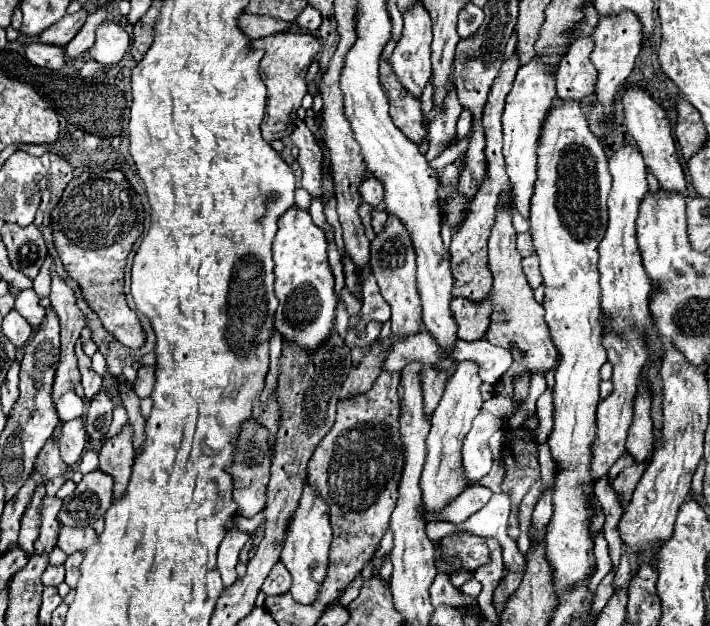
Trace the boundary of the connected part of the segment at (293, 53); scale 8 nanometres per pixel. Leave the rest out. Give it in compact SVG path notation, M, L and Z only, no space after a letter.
M281 32L273 36L265 36L251 42L253 50L265 50L261 62L259 62L259 74L261 80L267 86L267 112L261 124L263 138L267 142L271 140L283 140L291 134L293 120L297 116L297 110L301 106L301 98L307 94L307 66L313 62L315 54L321 50L321 44L311 34L299 34L299 32Z

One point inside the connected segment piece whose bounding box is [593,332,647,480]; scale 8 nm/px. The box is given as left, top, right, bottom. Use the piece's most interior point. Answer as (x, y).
(614, 415)

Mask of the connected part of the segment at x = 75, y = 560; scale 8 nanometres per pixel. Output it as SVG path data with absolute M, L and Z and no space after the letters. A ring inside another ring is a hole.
M75 552L75 554L71 554L71 556L67 556L67 560L65 560L65 570L67 570L67 576L65 576L65 582L71 586L71 588L75 588L75 584L77 584L77 578L79 578L79 564L81 564L81 560L83 560L83 552Z

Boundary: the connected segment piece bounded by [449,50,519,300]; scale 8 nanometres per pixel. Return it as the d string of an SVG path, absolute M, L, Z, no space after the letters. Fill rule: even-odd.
M515 50L513 56L509 56L503 64L501 70L491 86L489 92L489 100L485 104L483 110L483 128L485 128L485 158L487 158L487 172L485 172L485 180L481 182L477 194L473 196L467 216L463 220L463 224L455 230L453 240L451 240L451 272L455 276L455 286L453 286L453 296L465 296L469 300L483 300L489 296L491 292L491 272L489 272L489 264L487 264L487 238L489 238L489 230L493 226L495 220L495 204L497 198L501 194L501 190L507 188L509 180L507 180L507 172L505 172L505 158L503 158L503 132L501 132L501 116L503 116L503 108L505 108L505 98L509 94L509 88L513 86L515 74L519 70L519 52Z

